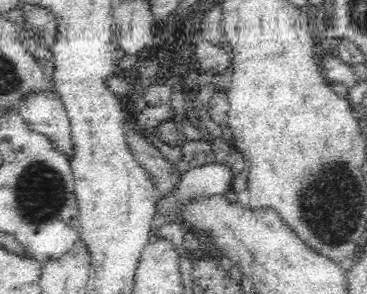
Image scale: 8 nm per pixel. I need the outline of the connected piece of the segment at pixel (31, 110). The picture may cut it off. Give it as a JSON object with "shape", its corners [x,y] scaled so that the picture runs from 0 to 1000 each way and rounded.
{"shape":[[[95,320],[52,354],[49,371],[82,446],[128,469],[174,534],[191,544],[202,534],[191,401],[158,323]]]}

